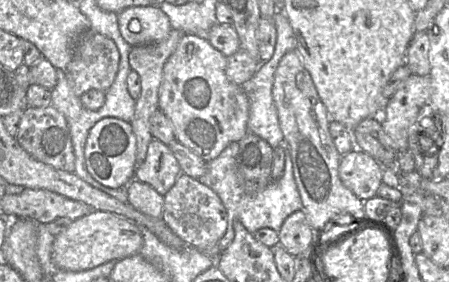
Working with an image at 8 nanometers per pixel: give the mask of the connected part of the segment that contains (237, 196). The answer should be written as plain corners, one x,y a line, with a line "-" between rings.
238,142
230,143
215,159
208,161
207,172
198,180
212,189
221,199
228,215
226,233
218,242
221,252
232,243
234,232
234,220
239,219
250,233
255,233
261,228
271,228
279,232
285,219
292,213
303,209
302,200
298,191
292,166
292,158
289,148
285,150
285,167
282,176
278,180
272,180
267,187
256,195
248,195
239,185
239,172
237,170
236,155
239,150

